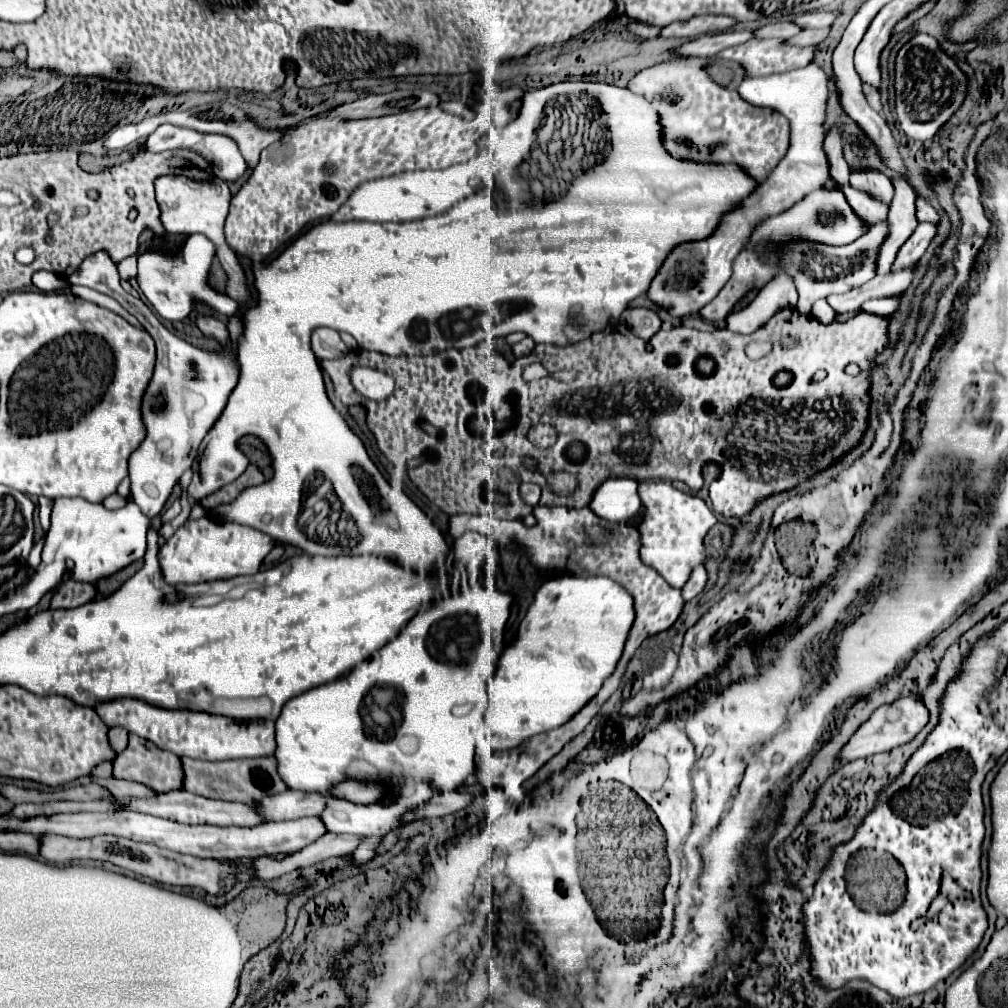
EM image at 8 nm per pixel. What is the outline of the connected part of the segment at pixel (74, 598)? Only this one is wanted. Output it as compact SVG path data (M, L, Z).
M72 578L64 580L62 586L56 590L50 608L76 608L82 606L86 602L90 602L96 594L96 586L94 584L86 584L86 582L74 582Z

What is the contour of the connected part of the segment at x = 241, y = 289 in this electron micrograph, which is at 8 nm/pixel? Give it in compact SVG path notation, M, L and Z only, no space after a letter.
M170 174L170 176L156 178L154 188L156 188L156 202L162 212L160 214L162 226L174 234L188 236L188 234L200 232L200 234L208 236L212 240L212 244L216 246L216 254L220 258L222 268L228 272L228 286L226 286L228 296L238 302L246 302L248 294L246 294L244 272L238 264L234 250L230 250L230 246L226 246L226 238L224 238L224 220L226 220L228 206L230 206L228 184L222 182L220 178L214 178L214 182L194 182L192 178L186 178L182 174Z

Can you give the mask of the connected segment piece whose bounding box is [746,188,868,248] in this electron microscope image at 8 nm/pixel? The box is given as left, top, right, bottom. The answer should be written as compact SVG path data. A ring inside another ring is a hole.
M820 188L820 190L814 190L812 194L808 194L806 198L802 198L796 206L792 206L790 210L778 214L778 216L772 216L768 220L764 220L752 234L750 242L746 248L754 248L758 246L760 242L764 240L772 240L772 242L788 242L790 238L806 238L806 240L820 240L824 244L832 244L832 246L842 246L842 244L850 244L854 242L854 238L866 234L868 228L866 224L856 218L856 214L852 212L852 208L848 206L844 194L840 190L826 190L826 188ZM828 214L836 214L838 220L832 220L832 222L826 222L826 216Z

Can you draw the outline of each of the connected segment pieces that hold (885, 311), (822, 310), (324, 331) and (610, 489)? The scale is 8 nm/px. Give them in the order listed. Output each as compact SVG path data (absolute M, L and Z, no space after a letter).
M890 296L890 298L880 298L880 300L868 300L862 310L876 314L876 316L888 316L890 312L894 312L898 308L898 298Z
M820 298L814 302L811 313L823 324L832 323L836 315L825 298Z
M316 328L314 330L312 350L314 350L318 360L342 358L348 352L346 344L340 340L340 334L336 330L330 330L330 328Z
M608 478L596 490L590 508L608 522L624 524L632 520L642 506L636 486L638 482L630 478Z

